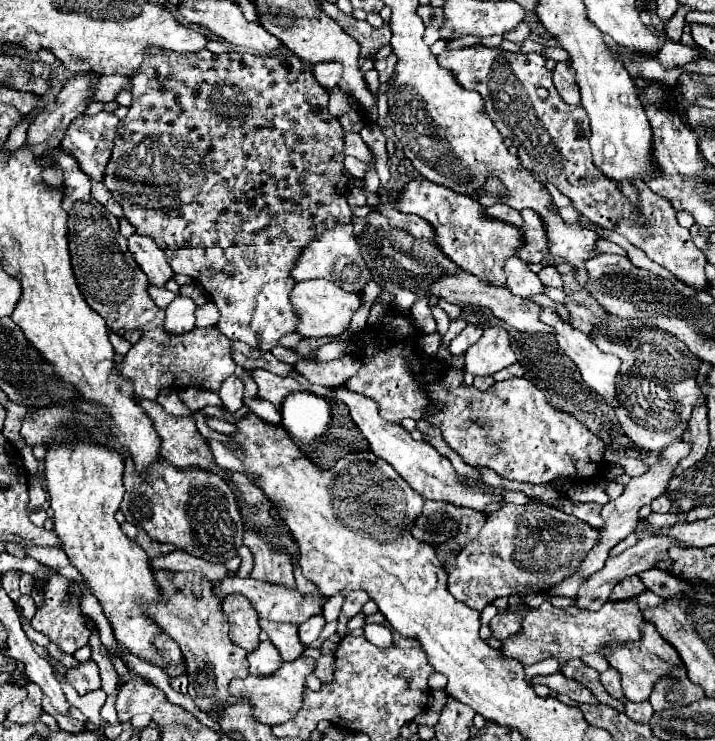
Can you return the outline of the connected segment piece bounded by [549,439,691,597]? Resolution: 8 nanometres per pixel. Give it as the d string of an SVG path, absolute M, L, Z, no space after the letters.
M679 439L679 441L673 441L667 449L661 451L659 463L651 465L651 471L649 471L649 473L645 473L645 475L641 475L641 477L633 477L633 479L627 483L623 495L617 497L615 501L607 503L607 505L601 509L601 517L603 517L605 525L599 529L599 533L601 533L599 545L595 545L595 549L591 549L591 553L587 553L587 557L583 559L583 565L579 565L579 573L575 573L575 577L567 577L567 581L561 581L559 585L555 585L555 589L551 589L549 595L555 595L555 597L575 597L579 585L581 585L589 575L593 575L595 571L599 571L599 569L605 565L605 561L607 561L607 557L609 557L609 551L611 551L619 541L627 539L629 533L635 531L637 523L641 521L639 509L641 509L643 505L651 505L651 501L653 501L655 497L659 497L659 495L665 491L669 479L673 477L675 465L689 453L689 449L691 449L689 443L683 443L681 439Z

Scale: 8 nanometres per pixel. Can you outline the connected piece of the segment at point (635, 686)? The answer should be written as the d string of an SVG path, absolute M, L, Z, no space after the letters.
M643 621L643 637L639 641L611 643L611 645L607 645L607 649L603 649L601 655L607 659L609 667L619 671L621 687L625 691L625 697L629 701L635 701L635 703L647 701L649 695L651 695L653 683L659 681L667 669L681 663L681 657L677 655L677 651L657 633L657 629L655 629L655 625L651 621Z

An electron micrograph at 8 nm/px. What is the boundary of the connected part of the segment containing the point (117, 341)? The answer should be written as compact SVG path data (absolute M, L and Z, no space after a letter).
M109 331L109 339L111 339L111 345L113 345L115 353L119 353L119 355L125 355L131 349L131 343L127 339L119 337L115 331Z

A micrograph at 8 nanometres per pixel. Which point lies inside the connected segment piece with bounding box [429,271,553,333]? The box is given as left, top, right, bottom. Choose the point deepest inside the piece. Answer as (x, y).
(462, 289)

